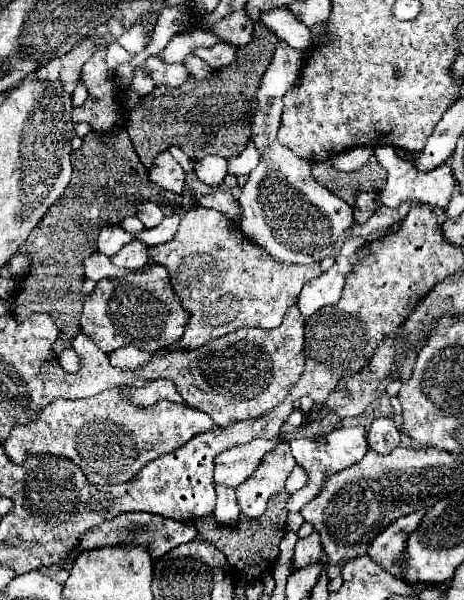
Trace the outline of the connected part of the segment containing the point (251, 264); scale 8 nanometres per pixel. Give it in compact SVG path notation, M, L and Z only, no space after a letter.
M192 208L184 212L180 230L174 236L174 240L150 248L150 258L170 270L172 276L172 286L176 294L182 300L182 306L190 312L190 322L176 344L176 348L198 348L204 342L212 338L220 338L228 332L248 328L248 326L260 326L264 330L276 328L282 324L284 312L290 304L298 300L298 294L306 280L312 280L322 274L320 264L306 264L306 266L296 266L296 264L284 264L280 260L272 260L272 256L264 256L246 236L240 232L240 226L226 218L222 212L212 210L212 208Z

